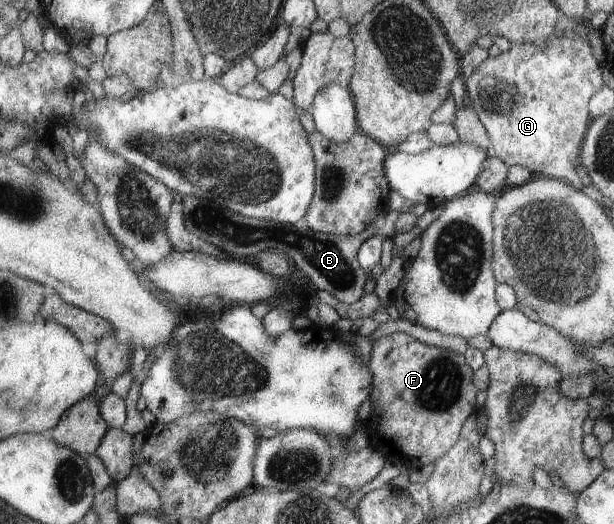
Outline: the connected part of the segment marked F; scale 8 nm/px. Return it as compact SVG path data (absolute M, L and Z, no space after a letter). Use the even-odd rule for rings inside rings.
M406 332L391 333L390 335L381 337L375 341L373 354L370 358L370 367L371 372L374 374L370 397L372 414L374 414L372 423L374 423L374 425L366 425L366 429L368 429L368 433L370 433L370 445L372 445L372 447L378 447L380 453L384 453L384 455L390 459L390 462L405 463L408 468L416 468L418 466L428 465L428 463L435 463L459 443L461 431L466 420L479 410L476 407L476 395L478 395L479 389L476 387L473 378L475 371L472 369L471 365L468 365L467 359L454 350L428 345Z

